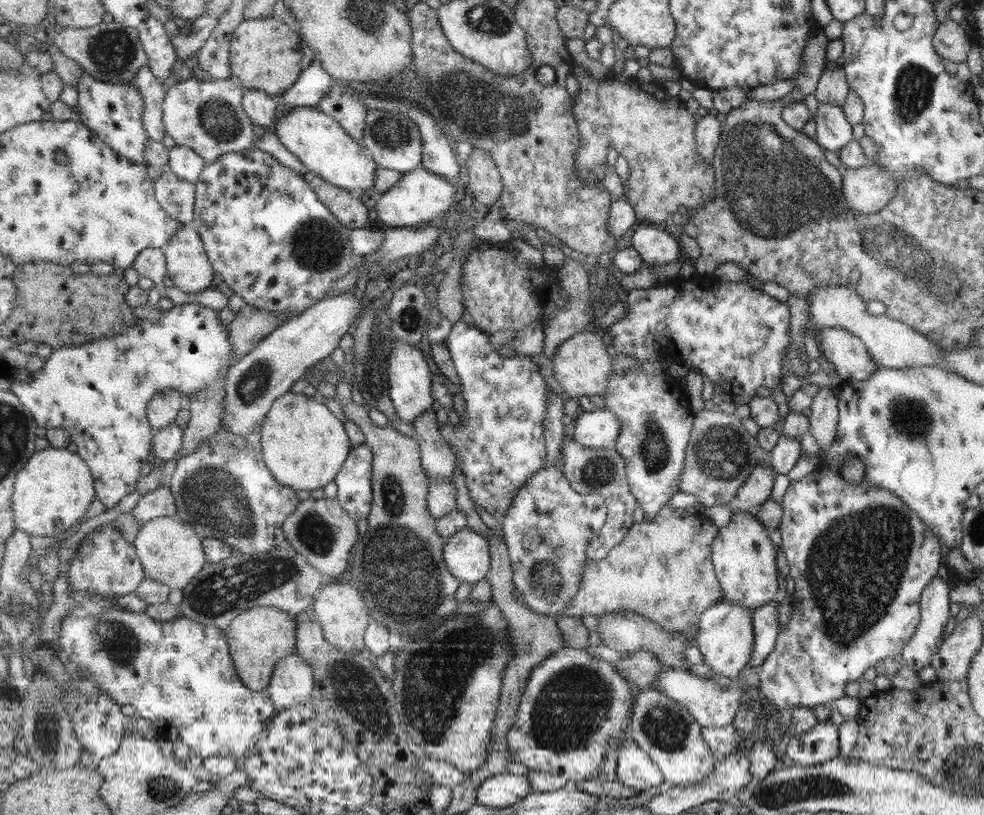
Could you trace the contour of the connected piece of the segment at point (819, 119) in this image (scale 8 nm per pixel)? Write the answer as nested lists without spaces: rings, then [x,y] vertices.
[[[818,102],[810,119],[815,122],[814,141],[821,148],[837,152],[851,140],[851,124],[838,106]]]

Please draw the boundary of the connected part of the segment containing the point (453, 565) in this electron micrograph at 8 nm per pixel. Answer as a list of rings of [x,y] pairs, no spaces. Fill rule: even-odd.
[[[471,528],[449,537],[444,555],[450,571],[461,582],[471,585],[487,578],[492,567],[489,540]]]

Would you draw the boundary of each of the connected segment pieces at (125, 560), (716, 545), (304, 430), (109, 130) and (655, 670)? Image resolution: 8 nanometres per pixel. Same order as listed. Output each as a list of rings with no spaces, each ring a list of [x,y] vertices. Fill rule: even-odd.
[[[115,524],[97,528],[89,533],[85,541],[79,543],[66,574],[70,584],[81,592],[109,598],[135,593],[148,576],[136,546],[121,536]]]
[[[733,509],[729,524],[718,528],[713,540],[714,575],[723,592],[723,600],[741,605],[748,612],[769,601],[774,601],[777,592],[777,569],[775,548],[771,544],[766,528],[755,520],[754,512],[739,512]]]
[[[285,393],[273,403],[261,430],[266,465],[281,484],[295,490],[325,488],[331,480],[336,480],[353,450],[345,423],[318,396]]]
[[[89,73],[81,77],[76,88],[79,120],[119,154],[133,162],[147,164],[146,144],[149,136],[143,122],[145,101],[141,91],[133,83],[112,83]]]
[[[648,650],[625,653],[622,659],[614,665],[627,682],[633,682],[639,688],[639,692],[653,688],[661,668],[665,666],[659,658]]]

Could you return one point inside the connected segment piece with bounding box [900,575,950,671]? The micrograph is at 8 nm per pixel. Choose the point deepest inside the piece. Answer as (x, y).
(933, 601)

